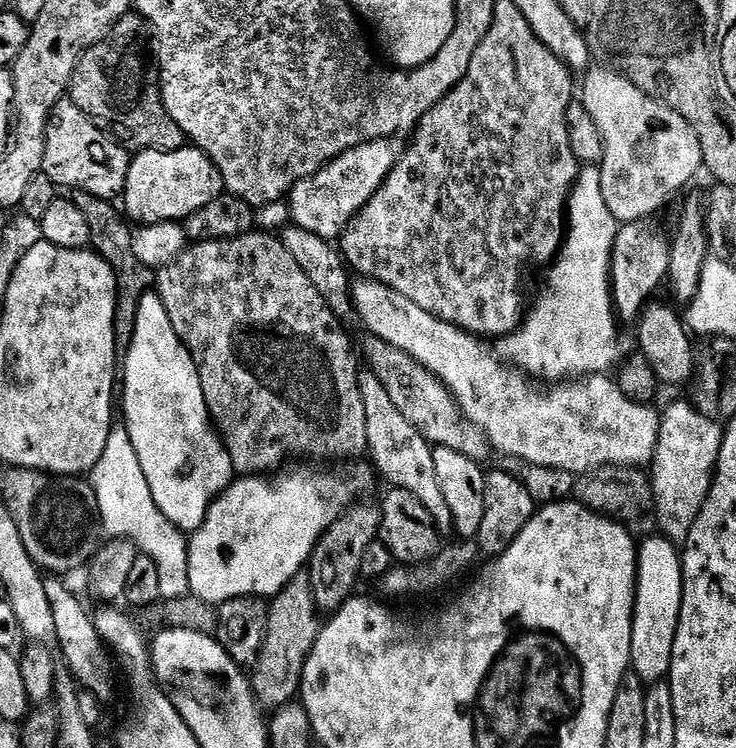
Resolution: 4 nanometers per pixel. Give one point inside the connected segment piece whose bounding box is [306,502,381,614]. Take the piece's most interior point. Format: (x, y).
(334, 568)

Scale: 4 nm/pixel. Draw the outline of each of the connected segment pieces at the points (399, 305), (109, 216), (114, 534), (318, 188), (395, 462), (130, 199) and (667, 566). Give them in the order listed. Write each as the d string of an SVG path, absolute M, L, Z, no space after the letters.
M367 278L357 281L350 288L352 302L355 315L360 315L368 326L367 331L398 350L406 350L410 358L435 374L452 391L452 396L464 411L464 417L484 431L497 453L525 459L535 466L554 467L573 474L591 472L607 464L651 465L658 446L661 413L655 412L657 409L647 404L630 402L630 398L618 390L611 375L597 374L571 382L556 382L544 386L548 388L539 392L521 369L505 363L491 347L484 345L487 343L483 339L442 322L434 314L422 310L422 306L410 302L406 294L398 294L398 290L390 290L390 286L382 282Z
M73 191L70 199L82 214L86 214L86 222L90 226L90 248L96 255L102 257L116 275L116 313L114 314L114 338L116 339L116 355L123 358L128 355L136 319L138 306L146 293L154 288L154 269L142 263L134 254L132 241L133 229L129 221L122 215L121 209L111 200L103 200L94 194Z
M113 423L110 438L106 438L106 450L102 450L102 458L92 467L90 483L96 495L96 511L103 531L112 538L133 540L143 555L154 558L158 562L158 586L162 589L162 597L182 598L190 592L190 562L188 561L189 537L158 510L158 502L154 502L154 494L150 494L150 482L146 482L146 474L142 474L142 462L138 462L138 454L134 454L134 442L130 442L130 434L123 423Z
M395 139L371 140L357 148L351 148L343 152L336 160L332 160L322 170L318 170L305 180L300 180L292 187L290 193L291 223L302 230L310 230L310 234L318 234L323 240L335 241L343 236L352 217L361 212L370 202L370 198L382 186L382 182L394 170L394 166L400 160L401 145L396 145Z
M364 370L360 372L360 393L362 394L362 406L366 406L366 438L368 439L367 455L372 456L370 464L377 473L380 472L389 481L391 487L410 490L426 510L430 510L430 518L438 526L441 534L453 531L450 506L442 494L442 485L438 483L438 469L434 466L433 445L428 443L402 413L390 402L390 394L386 394L382 382L374 373Z
M185 146L173 152L146 150L129 159L122 208L127 219L136 226L183 222L194 210L202 210L206 202L214 202L224 191L214 162L210 162L201 148Z
M653 534L645 544L639 545L636 554L636 605L630 638L630 668L645 685L661 683L672 665L683 589L684 565L681 549L664 536Z

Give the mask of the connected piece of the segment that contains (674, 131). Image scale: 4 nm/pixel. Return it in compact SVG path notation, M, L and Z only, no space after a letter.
M603 66L589 67L588 71L583 73L584 93L582 99L586 110L590 110L590 114L594 117L594 122L598 122L598 130L602 130L602 138L604 139L604 160L598 165L600 169L600 177L602 178L602 198L606 198L606 206L610 206L610 214L614 214L617 222L629 224L635 220L647 220L657 215L656 211L671 198L675 192L680 192L692 179L696 176L696 171L701 171L704 159L702 158L702 146L698 142L698 134L690 126L690 122L686 122L686 118L682 118L682 114L678 114L669 104L663 104L662 101L656 100L653 96L646 95L642 90L638 90L638 86L634 86L634 82L630 82L621 72L617 72L615 68L605 68Z

